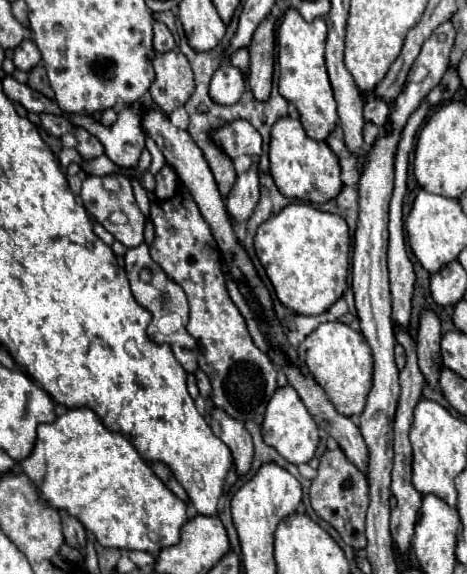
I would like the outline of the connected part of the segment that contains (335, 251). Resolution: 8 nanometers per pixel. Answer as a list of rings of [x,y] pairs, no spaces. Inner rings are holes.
[[[309,203],[287,205],[281,213],[259,225],[255,233],[255,253],[275,289],[277,299],[295,313],[321,315],[325,313],[347,289],[349,273],[349,231],[343,217],[319,211]]]

